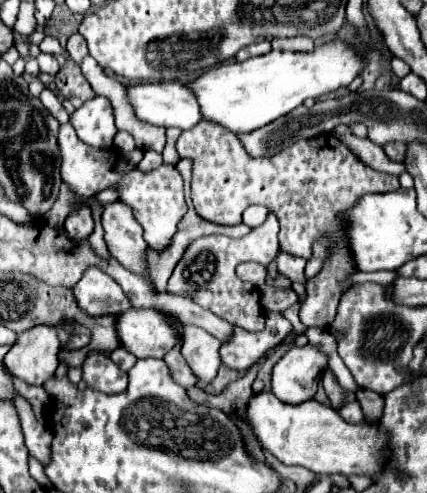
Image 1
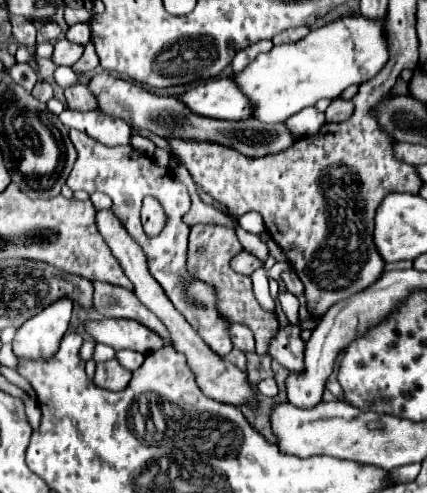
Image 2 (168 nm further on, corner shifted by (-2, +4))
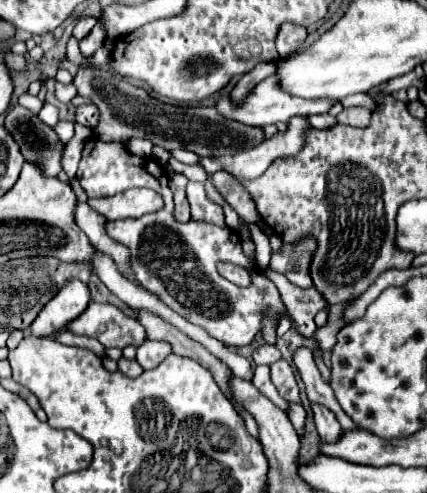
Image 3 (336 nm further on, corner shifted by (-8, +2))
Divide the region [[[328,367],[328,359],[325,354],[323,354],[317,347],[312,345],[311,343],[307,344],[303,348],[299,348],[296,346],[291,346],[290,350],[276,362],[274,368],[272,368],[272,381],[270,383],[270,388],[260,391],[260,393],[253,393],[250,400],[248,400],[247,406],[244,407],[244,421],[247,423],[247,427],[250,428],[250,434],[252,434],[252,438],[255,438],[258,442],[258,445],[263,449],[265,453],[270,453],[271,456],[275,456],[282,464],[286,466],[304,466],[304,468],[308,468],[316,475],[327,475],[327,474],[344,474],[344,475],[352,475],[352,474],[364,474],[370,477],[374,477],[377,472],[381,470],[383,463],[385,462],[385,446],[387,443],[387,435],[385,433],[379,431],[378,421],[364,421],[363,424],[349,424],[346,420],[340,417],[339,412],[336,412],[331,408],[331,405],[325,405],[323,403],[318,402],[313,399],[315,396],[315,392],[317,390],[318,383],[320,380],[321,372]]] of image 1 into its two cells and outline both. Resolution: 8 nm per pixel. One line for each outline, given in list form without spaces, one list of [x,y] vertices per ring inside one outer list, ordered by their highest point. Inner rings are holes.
[[[311,343],[290,350],[272,368],[269,391],[286,404],[300,404],[313,399],[321,372],[328,367],[328,359]]]
[[[265,389],[258,394],[253,393],[244,407],[244,416],[252,438],[257,440],[265,453],[275,456],[286,466],[304,466],[316,475],[364,474],[374,477],[385,462],[387,435],[379,431],[378,421],[365,420],[363,424],[349,424],[331,405],[326,406],[314,399],[300,404],[286,404],[283,400],[278,400],[272,391]]]

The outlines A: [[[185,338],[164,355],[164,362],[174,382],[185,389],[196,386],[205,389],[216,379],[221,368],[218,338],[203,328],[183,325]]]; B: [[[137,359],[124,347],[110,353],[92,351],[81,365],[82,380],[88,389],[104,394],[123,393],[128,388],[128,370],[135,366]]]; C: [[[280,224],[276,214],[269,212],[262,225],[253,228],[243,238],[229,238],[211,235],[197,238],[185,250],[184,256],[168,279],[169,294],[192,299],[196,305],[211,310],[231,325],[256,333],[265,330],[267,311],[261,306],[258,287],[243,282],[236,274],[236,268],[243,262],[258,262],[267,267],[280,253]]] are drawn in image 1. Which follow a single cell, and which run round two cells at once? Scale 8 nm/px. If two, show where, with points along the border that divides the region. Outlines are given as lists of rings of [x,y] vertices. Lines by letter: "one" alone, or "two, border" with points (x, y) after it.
A: two, border (181, 344), (180, 352), (196, 379), (195, 385)
B: two, border (109, 353), (109, 357), (126, 372)
C: one

